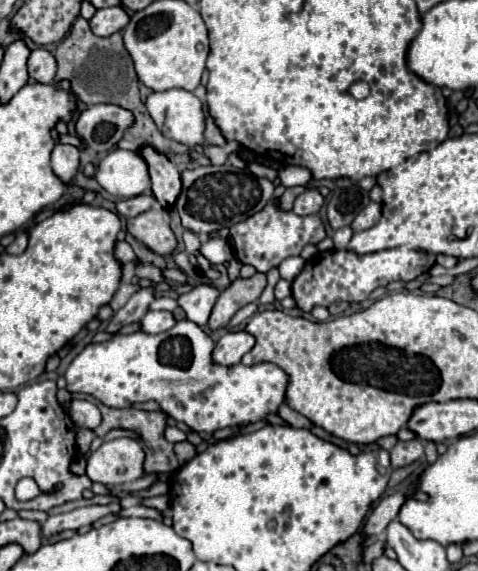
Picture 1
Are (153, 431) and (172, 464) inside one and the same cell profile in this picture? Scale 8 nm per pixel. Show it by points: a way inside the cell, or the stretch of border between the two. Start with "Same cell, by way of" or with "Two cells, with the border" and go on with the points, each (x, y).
Same cell, by way of (172, 460)

